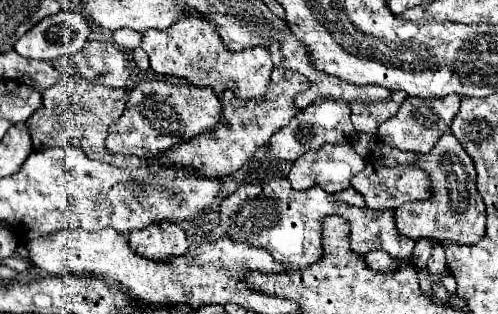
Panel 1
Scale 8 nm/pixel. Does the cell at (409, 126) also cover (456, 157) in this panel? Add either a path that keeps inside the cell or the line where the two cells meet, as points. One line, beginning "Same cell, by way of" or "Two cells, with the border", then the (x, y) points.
Two cells, with the border (379, 142), (406, 152), (415, 152), (419, 155), (427, 154), (436, 145), (440, 136), (443, 136), (444, 132), (450, 130)

